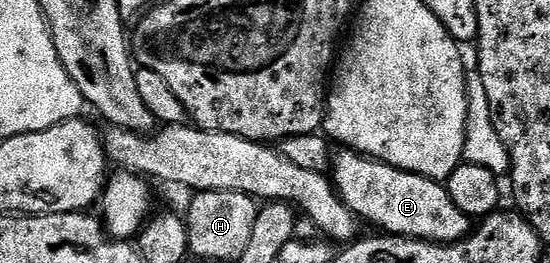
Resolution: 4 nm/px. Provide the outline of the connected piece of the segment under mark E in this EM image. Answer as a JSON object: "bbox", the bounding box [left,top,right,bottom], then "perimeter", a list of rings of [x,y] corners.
{"bbox":[332,151,472,243],"perimeter":[[[357,151],[339,152],[332,159],[334,190],[359,220],[367,219],[383,232],[425,239],[427,243],[456,243],[470,234],[472,219],[457,208],[439,180],[401,171],[378,159],[363,157]]]}

